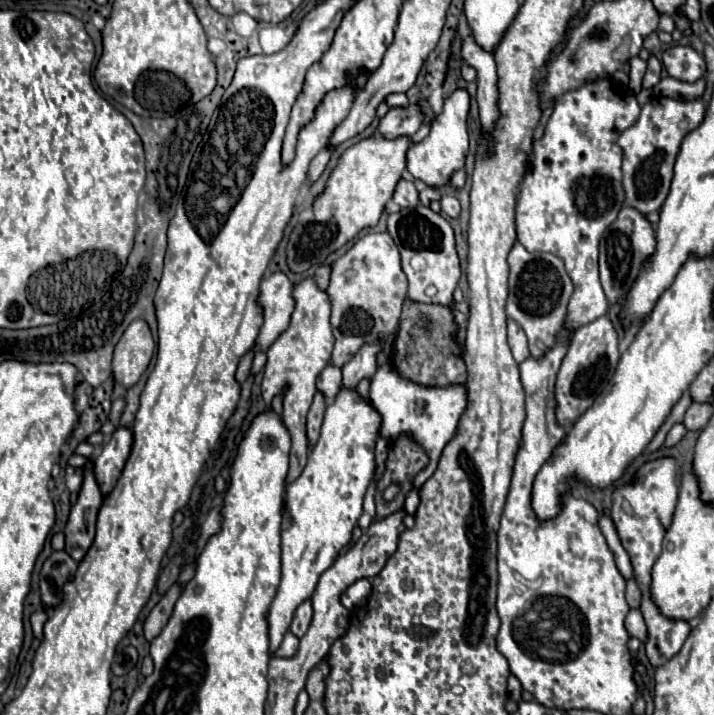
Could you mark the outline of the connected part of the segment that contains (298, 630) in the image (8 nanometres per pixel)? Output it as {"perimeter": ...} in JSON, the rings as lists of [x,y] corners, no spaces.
{"perimeter":[[[306,601],[298,607],[298,611],[294,615],[294,621],[290,625],[290,631],[300,639],[308,631],[310,621],[312,621],[312,605],[310,605],[310,601]]]}

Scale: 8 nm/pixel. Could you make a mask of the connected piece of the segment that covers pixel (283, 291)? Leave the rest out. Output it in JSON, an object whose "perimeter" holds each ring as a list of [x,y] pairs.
{"perimeter":[[[276,271],[270,277],[266,275],[262,279],[258,303],[264,309],[264,325],[256,339],[258,351],[266,351],[276,341],[276,337],[288,329],[296,305],[292,291],[294,285],[282,271]]]}

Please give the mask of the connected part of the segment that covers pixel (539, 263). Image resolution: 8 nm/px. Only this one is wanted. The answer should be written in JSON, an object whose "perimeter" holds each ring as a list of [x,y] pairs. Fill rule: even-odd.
{"perimeter":[[[516,243],[508,255],[510,265],[510,295],[506,303],[506,315],[514,319],[526,333],[530,343],[532,357],[544,355],[544,349],[552,347],[556,333],[564,325],[568,299],[574,291],[572,281],[564,269],[560,257],[552,253],[528,253],[520,243]],[[538,341],[544,343],[544,349],[538,347]]]}

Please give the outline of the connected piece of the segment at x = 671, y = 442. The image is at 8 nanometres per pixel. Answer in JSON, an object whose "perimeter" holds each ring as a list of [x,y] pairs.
{"perimeter":[[[682,423],[674,425],[674,427],[670,429],[670,433],[668,433],[668,437],[666,437],[664,447],[674,447],[678,441],[682,441],[682,437],[684,437],[684,435],[686,435],[686,427],[684,427]]]}

